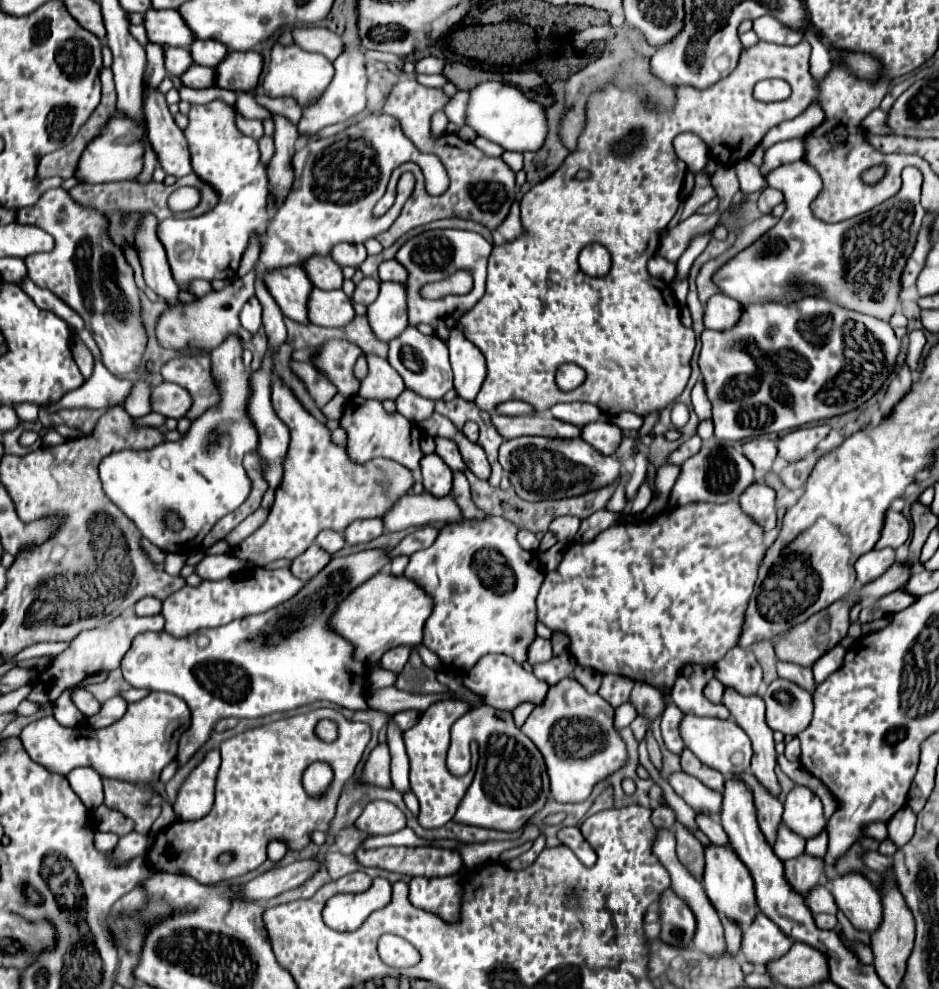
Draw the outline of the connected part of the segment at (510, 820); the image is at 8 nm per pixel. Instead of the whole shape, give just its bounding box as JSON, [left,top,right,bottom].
[446,707,549,831]

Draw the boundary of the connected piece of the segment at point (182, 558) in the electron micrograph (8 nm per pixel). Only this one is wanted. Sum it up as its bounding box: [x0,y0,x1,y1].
[163,555,187,575]

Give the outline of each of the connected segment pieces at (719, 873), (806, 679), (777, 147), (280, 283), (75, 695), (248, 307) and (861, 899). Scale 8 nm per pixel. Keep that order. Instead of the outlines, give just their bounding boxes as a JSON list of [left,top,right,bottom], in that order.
[[703,845,759,927],[777,661,815,691],[761,139,803,177],[263,265,313,323],[71,687,101,717],[241,297,261,333],[831,873,883,933]]

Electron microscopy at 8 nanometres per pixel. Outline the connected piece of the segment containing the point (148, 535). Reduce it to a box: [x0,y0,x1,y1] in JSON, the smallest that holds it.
[99,335,259,553]

